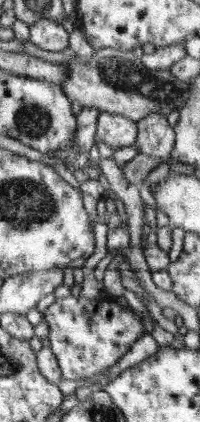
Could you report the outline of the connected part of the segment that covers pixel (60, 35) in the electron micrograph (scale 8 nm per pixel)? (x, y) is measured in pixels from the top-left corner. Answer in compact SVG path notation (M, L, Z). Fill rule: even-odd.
M44 18L31 27L31 43L48 52L62 52L70 47L71 33L64 26Z

